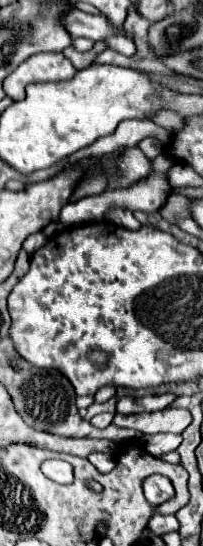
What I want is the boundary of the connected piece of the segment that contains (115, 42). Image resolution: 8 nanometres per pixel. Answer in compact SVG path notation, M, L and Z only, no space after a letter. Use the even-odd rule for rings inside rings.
M117 33L117 37L109 37L109 41L103 41L109 49L119 51L125 57L131 57L135 53L135 43L127 37L121 37L121 33Z

